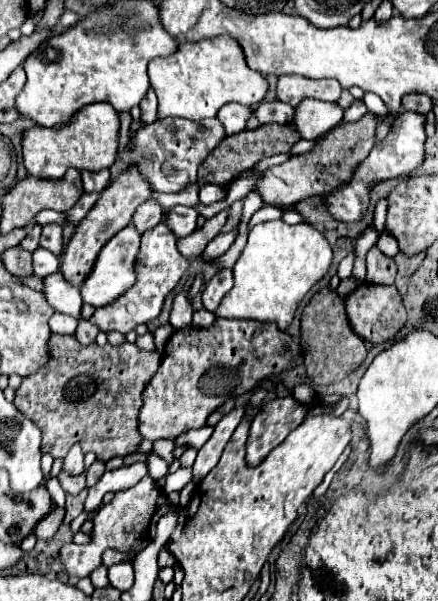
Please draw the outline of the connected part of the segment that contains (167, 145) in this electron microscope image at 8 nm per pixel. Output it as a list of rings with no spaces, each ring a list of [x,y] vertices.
[[[217,117],[213,119],[201,119],[199,123],[191,123],[189,119],[161,119],[161,121],[155,121],[151,125],[143,125],[137,133],[135,133],[135,139],[131,143],[131,163],[137,163],[141,167],[141,173],[143,177],[151,183],[151,187],[155,191],[161,191],[161,193],[177,193],[181,189],[185,189],[189,183],[195,183],[197,181],[197,169],[199,165],[203,163],[203,159],[213,151],[213,147],[225,137],[225,129],[223,125],[219,123]]]

